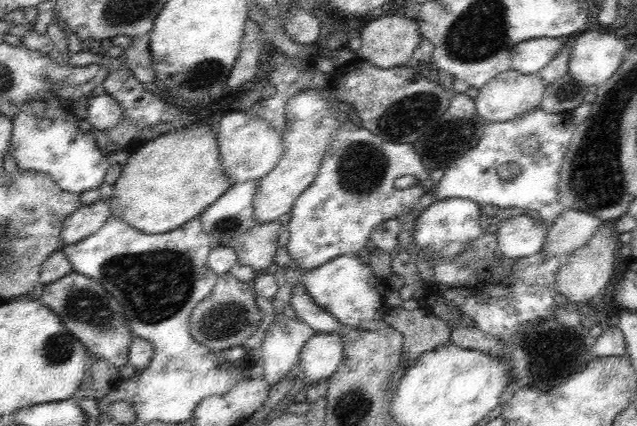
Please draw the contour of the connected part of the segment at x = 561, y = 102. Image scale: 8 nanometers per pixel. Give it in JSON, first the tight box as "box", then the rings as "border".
{"box":[540,72,587,113],"border":[[[569,72],[546,84],[540,107],[549,113],[573,110],[583,104],[587,85],[577,81]]]}

